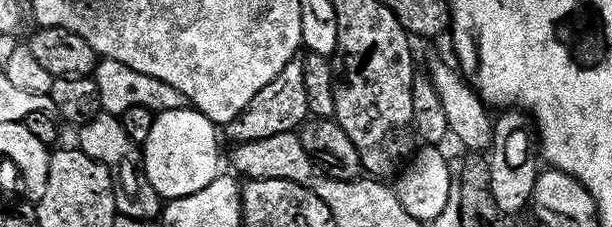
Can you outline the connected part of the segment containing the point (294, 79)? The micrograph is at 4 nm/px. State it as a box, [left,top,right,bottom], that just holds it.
[222,58,309,146]

